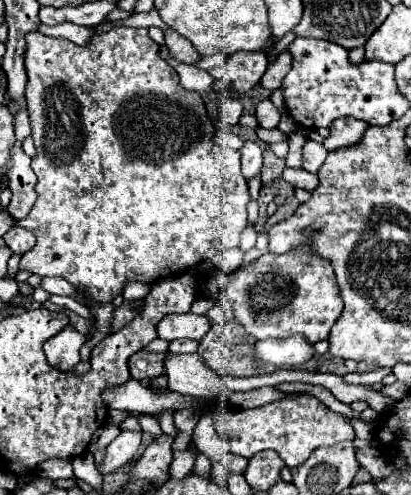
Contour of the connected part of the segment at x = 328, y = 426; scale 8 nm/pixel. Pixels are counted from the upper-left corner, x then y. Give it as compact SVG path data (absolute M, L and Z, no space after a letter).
M311 393L287 395L279 401L255 409L239 409L219 403L213 407L211 413L217 433L229 439L233 455L251 459L259 451L273 449L287 463L287 467L301 465L321 445L333 445L347 439L355 439L355 431L349 419L339 413L333 413Z

